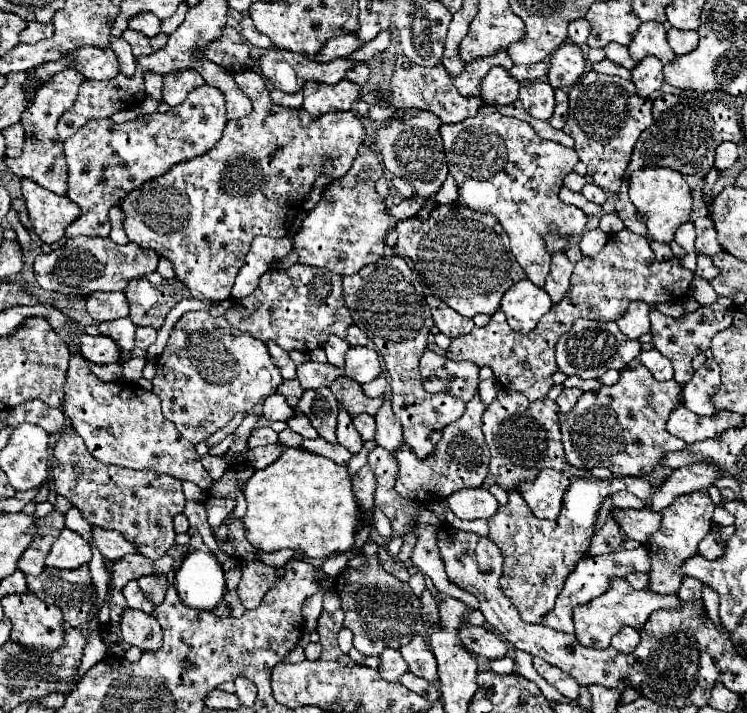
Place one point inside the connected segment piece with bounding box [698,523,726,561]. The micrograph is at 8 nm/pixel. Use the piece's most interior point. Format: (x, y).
(709, 548)

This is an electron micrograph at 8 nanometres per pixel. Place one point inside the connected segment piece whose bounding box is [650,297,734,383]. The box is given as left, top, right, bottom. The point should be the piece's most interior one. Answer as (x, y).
(680, 339)

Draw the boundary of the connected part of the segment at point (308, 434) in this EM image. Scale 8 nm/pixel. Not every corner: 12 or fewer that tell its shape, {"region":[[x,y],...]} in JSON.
{"region":[[298,411],[288,427],[304,439],[318,439],[310,419]]}

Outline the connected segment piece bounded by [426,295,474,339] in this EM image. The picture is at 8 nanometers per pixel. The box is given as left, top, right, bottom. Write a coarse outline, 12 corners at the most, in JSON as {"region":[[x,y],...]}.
{"region":[[426,297],[440,333],[450,339],[472,331],[474,321],[442,299]]}

